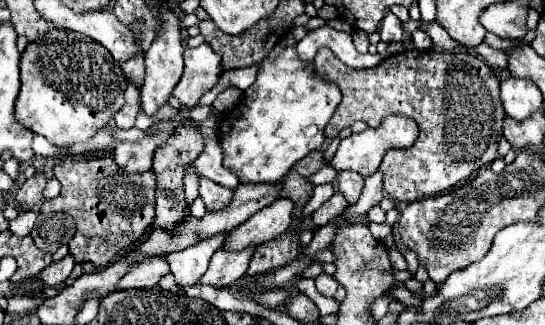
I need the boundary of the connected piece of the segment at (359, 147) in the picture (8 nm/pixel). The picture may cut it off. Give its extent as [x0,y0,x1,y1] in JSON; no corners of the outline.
[331,117,417,177]

